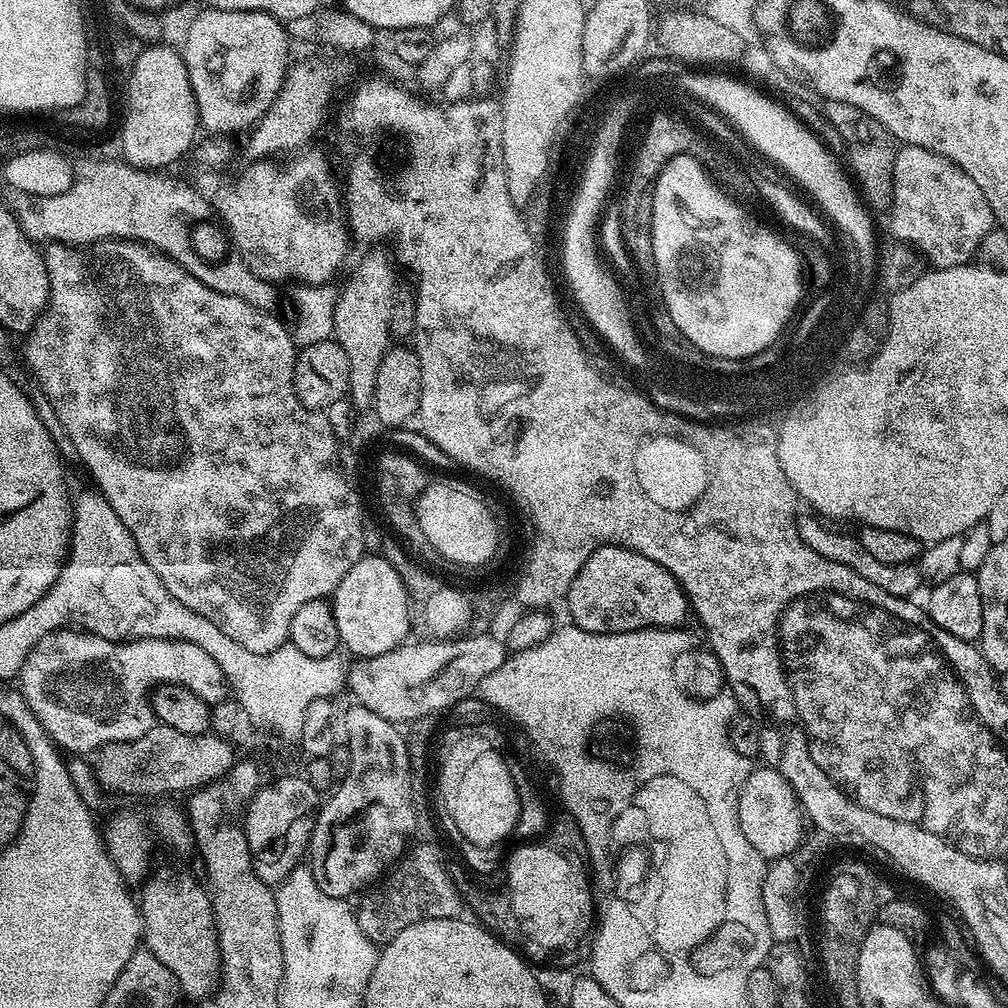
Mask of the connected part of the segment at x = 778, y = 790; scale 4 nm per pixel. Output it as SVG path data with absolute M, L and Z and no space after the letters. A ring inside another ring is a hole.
M767 766L753 767L751 774L740 791L738 798L738 818L742 834L750 841L750 846L771 862L793 855L792 851L800 844L800 835L806 828L806 820L802 815L800 799L795 790L773 768Z

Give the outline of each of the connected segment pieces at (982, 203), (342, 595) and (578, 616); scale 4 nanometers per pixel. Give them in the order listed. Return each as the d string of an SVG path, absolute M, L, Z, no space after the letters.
M904 146L897 151L890 215L893 241L914 248L932 268L969 263L979 253L984 235L994 227L990 202L978 190L978 182L954 162L925 148Z
M365 554L361 556L359 562L350 566L346 578L342 578L342 582L332 593L330 603L334 610L334 622L338 624L341 645L345 649L348 647L353 652L353 657L367 658L378 654L386 654L397 648L399 644L405 643L406 637L409 635L407 591L404 589L398 571L394 570L383 555L371 556L371 554Z
M603 544L578 570L566 597L571 623L587 632L637 632L643 628L676 630L690 616L688 597L670 570L616 544Z

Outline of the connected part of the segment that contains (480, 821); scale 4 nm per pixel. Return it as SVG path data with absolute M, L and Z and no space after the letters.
M464 736L461 740L452 740L448 748L452 756L448 756L448 768L445 776L438 780L438 791L453 820L453 829L462 834L461 837L478 846L494 847L503 845L508 835L516 831L519 818L519 796L516 789L514 772L508 769L509 761L484 736Z

